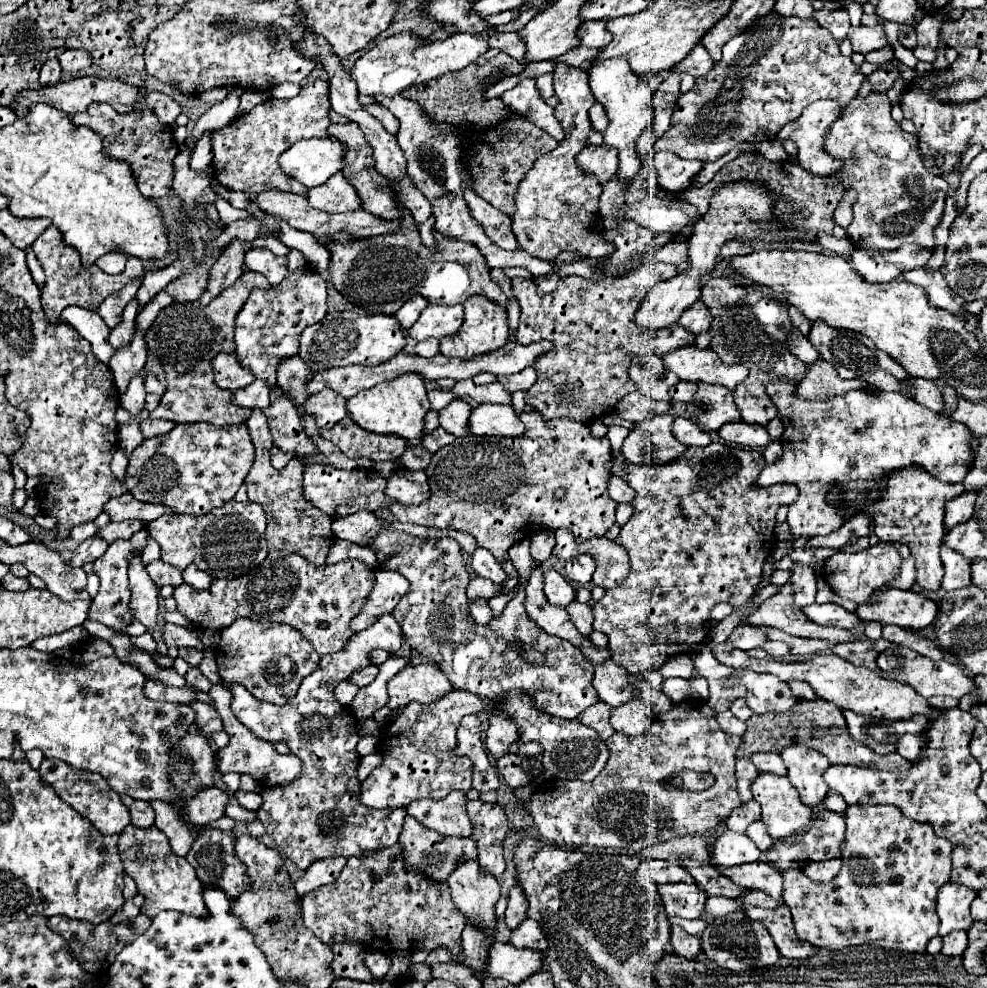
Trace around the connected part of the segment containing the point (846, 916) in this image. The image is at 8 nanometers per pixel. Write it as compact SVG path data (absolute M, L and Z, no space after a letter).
M849 806L845 810L845 816L847 816L847 834L845 834L845 840L847 844L843 846L843 866L841 866L841 872L827 884L819 884L819 882L813 882L809 880L801 870L797 868L789 868L783 872L783 878L785 878L785 884L783 884L783 902L791 908L791 914L793 914L793 924L795 924L795 932L801 940L813 944L813 946L819 946L819 948L829 948L829 950L841 950L841 948L847 948L847 942L853 940L853 942L879 942L883 940L883 946L889 946L889 950L905 950L905 952L925 952L927 948L927 942L937 936L937 930L939 930L939 918L937 918L937 912L935 912L935 898L937 898L937 890L949 882L949 874L951 874L951 842L947 838L939 838L935 836L933 828L929 824L921 824L921 822L915 822L911 818L905 818L899 808L895 806Z

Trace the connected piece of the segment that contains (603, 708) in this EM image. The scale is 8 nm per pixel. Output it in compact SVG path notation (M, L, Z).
M597 702L597 704L593 704L591 708L587 708L587 712L581 714L581 722L583 722L585 726L591 726L593 730L597 730L597 734L599 734L603 740L607 740L607 738L615 732L613 726L609 724L609 710L611 710L609 704Z

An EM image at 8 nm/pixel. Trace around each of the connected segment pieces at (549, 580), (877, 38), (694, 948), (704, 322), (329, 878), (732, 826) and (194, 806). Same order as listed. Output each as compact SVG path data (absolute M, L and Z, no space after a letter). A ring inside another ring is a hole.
M547 568L543 572L543 578L545 578L543 580L545 582L545 596L551 604L567 606L569 602L575 600L575 590L559 572L555 572L555 568Z
M865 26L851 28L847 38L851 40L853 50L861 52L861 54L867 54L871 50L879 50L887 44L887 36L881 26L877 26L877 28L865 28Z
M671 926L671 946L673 946L677 956L689 958L689 960L701 952L699 936L687 934L681 926Z
M697 300L693 306L689 306L689 308L681 314L681 318L677 320L677 324L697 336L697 334L709 330L709 326L711 326L711 314L709 314L707 306Z
M325 858L325 860L311 864L305 876L293 884L298 896L302 898L323 884L331 884L343 870L345 862L347 862L345 858Z
M749 800L747 804L741 804L739 808L735 808L735 810L731 812L731 816L727 818L727 826L729 826L729 830L743 834L743 832L747 830L747 826L749 826L751 822L759 820L759 818L761 818L761 808L759 808L759 804L757 804L755 800Z
M209 786L203 792L199 792L195 798L187 800L185 818L189 818L195 824L209 824L215 822L225 814L225 806L229 802L229 796L225 790L217 786Z

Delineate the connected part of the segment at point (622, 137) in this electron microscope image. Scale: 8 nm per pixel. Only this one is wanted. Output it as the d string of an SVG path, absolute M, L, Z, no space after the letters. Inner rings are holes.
M615 58L615 60L603 60L601 64L593 64L589 70L589 86L593 90L593 96L599 104L605 106L605 112L609 116L609 126L605 130L605 148L615 148L619 152L619 168L617 178L623 186L629 186L629 182L637 176L641 168L641 160L637 156L635 144L641 136L641 132L653 124L653 104L651 104L651 90L649 86L637 78L627 60Z

